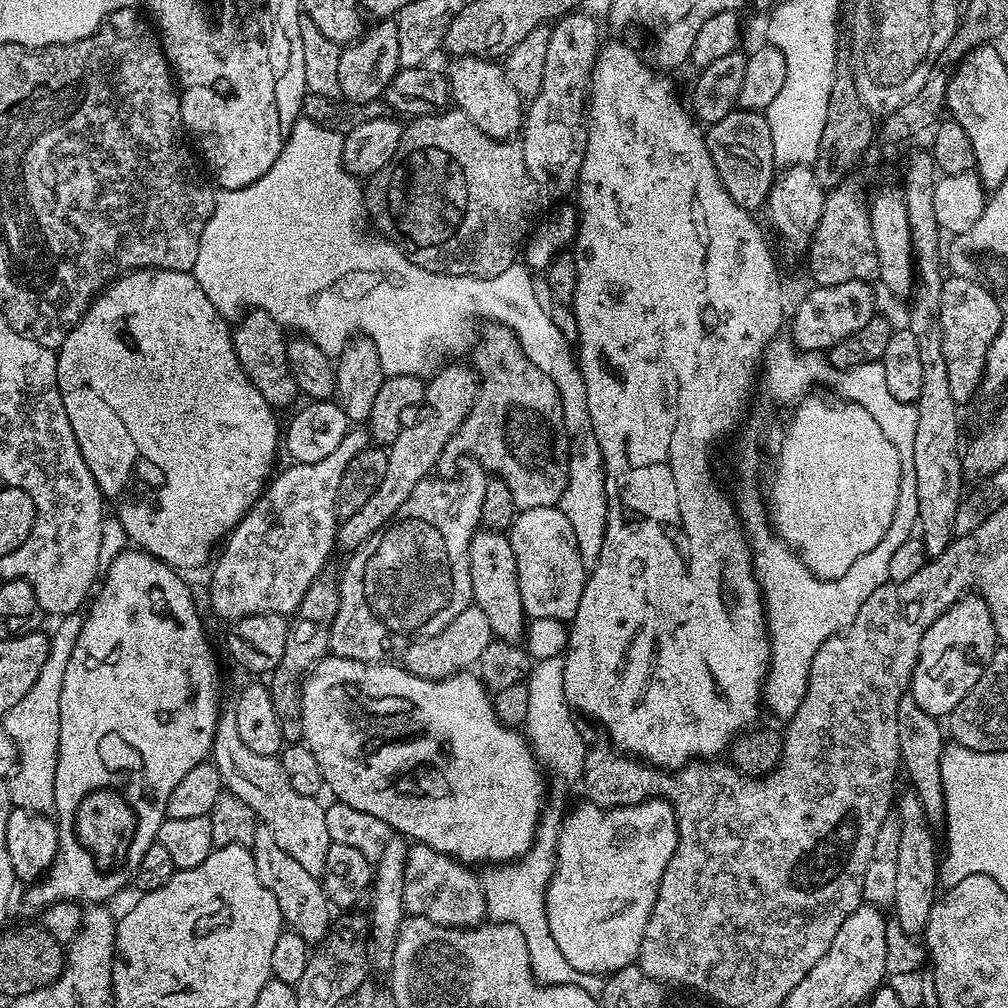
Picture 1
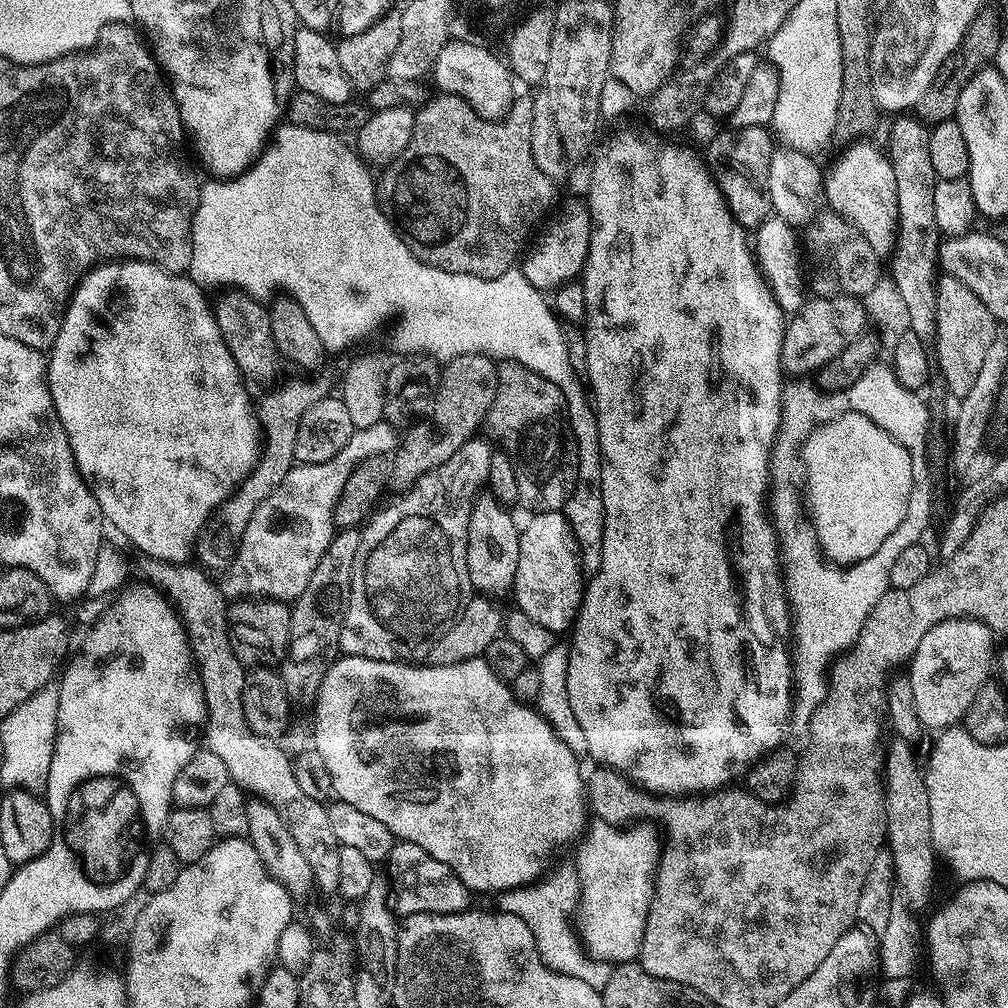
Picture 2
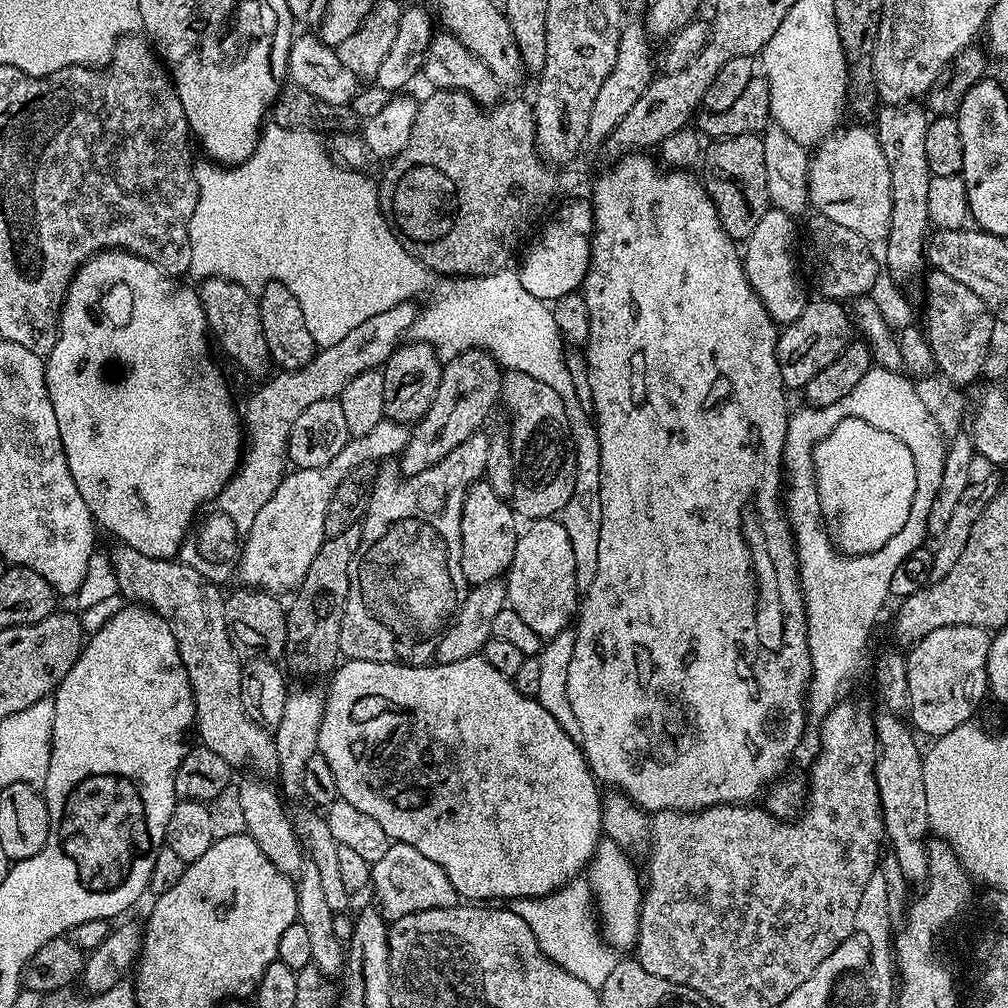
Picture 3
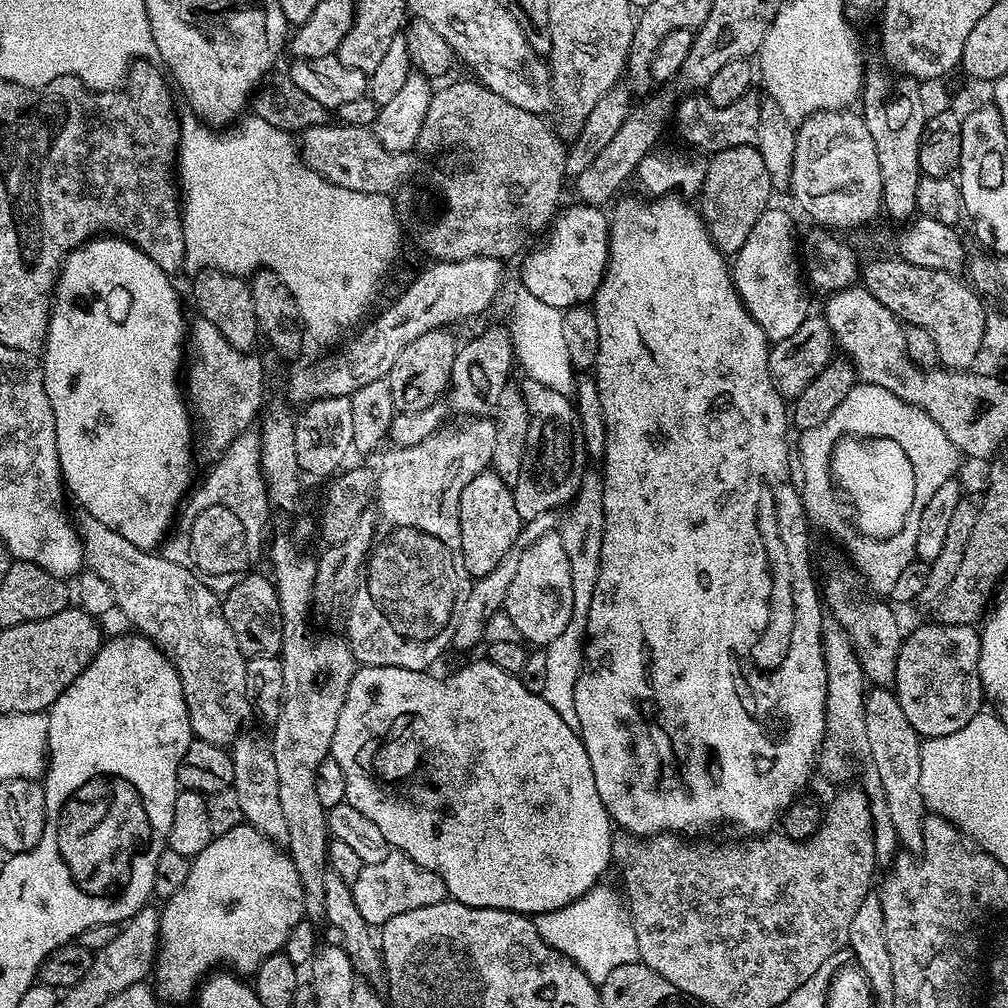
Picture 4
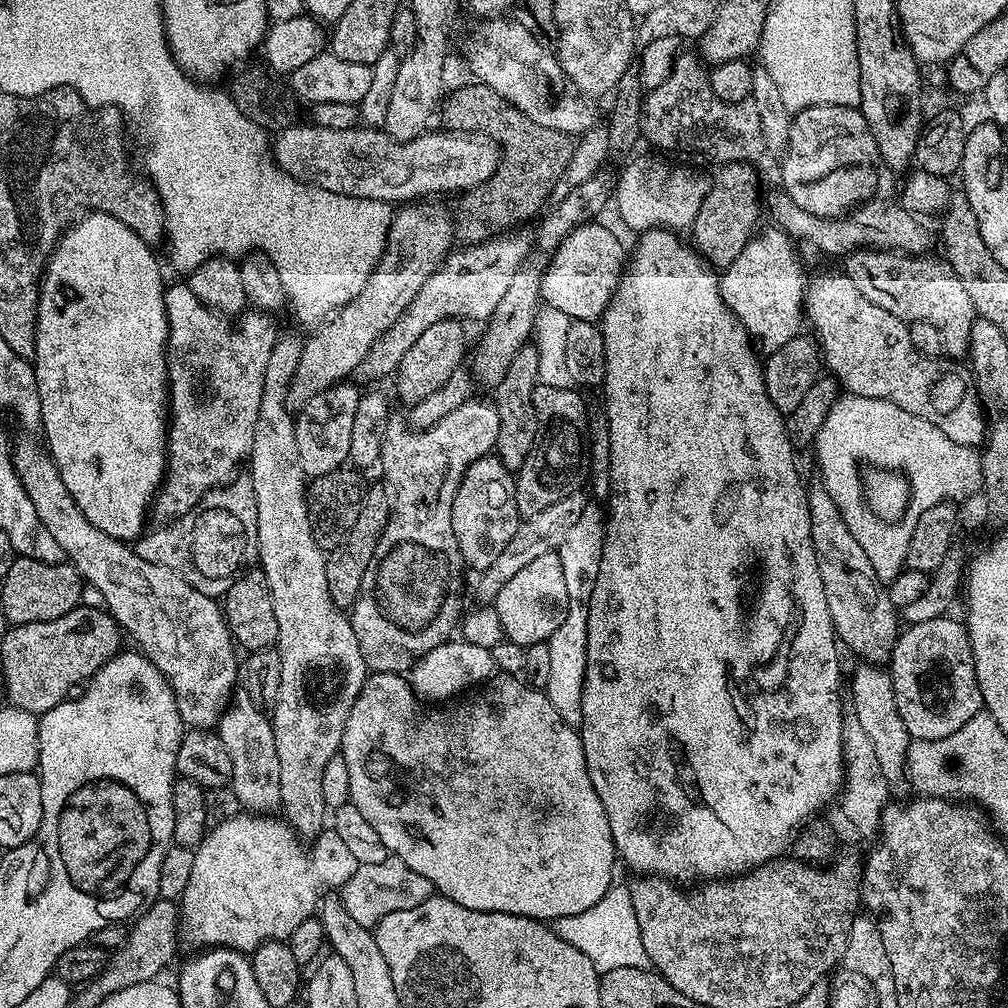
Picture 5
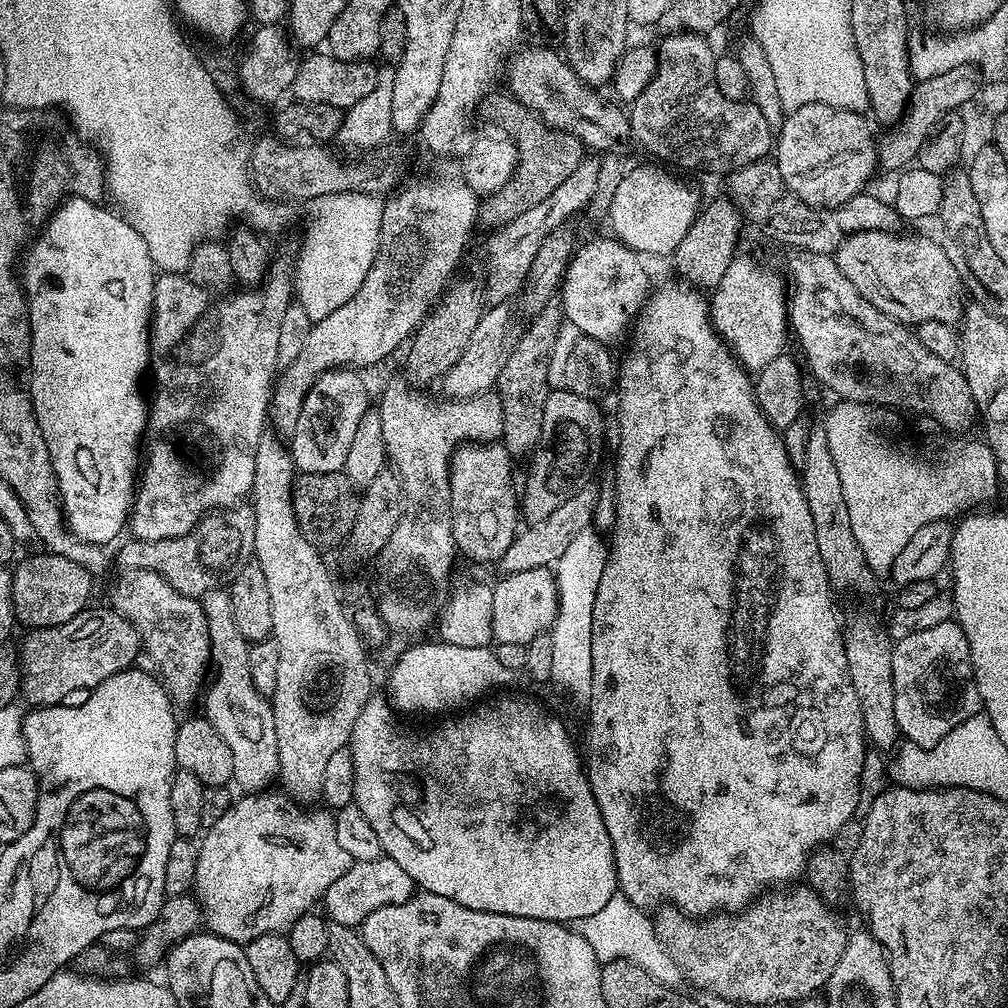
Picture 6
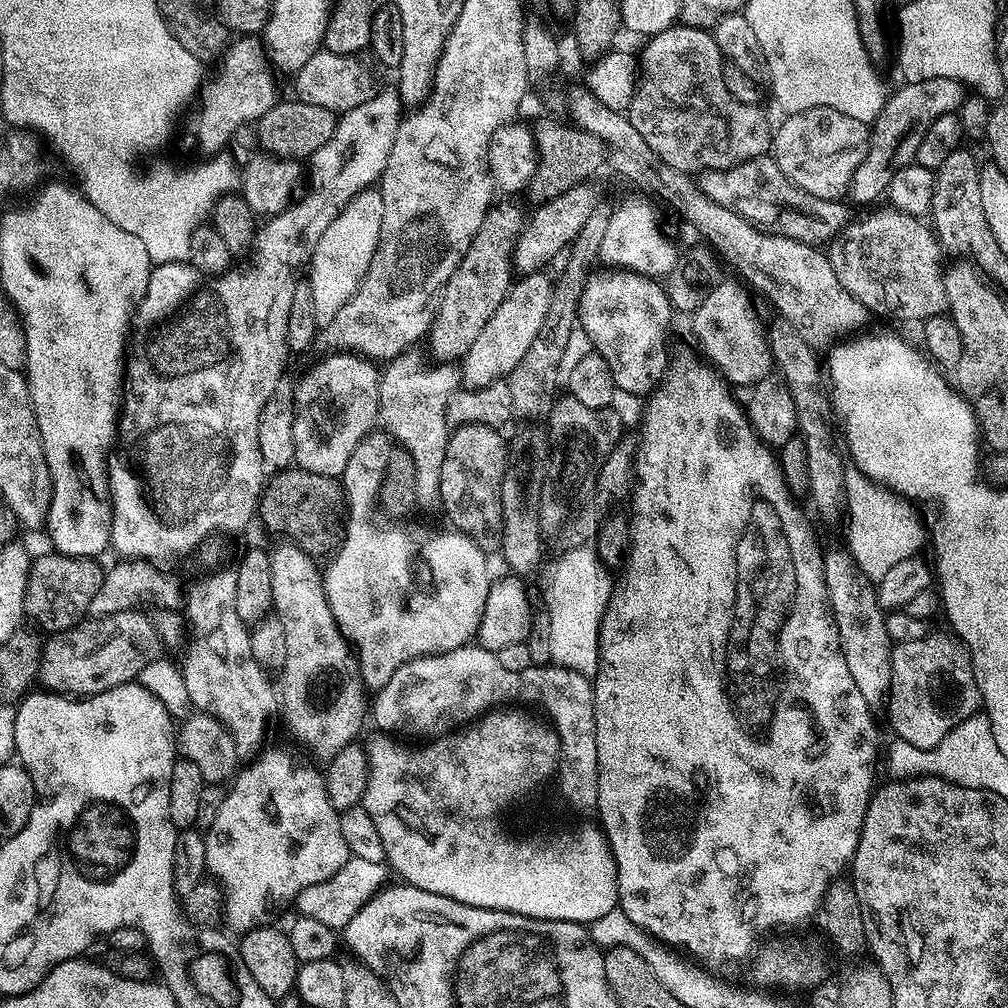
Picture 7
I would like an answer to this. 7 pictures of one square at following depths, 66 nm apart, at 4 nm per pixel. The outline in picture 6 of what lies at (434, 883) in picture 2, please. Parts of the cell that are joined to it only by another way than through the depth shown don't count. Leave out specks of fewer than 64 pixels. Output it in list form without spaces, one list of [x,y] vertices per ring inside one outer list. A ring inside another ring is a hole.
[[[383,855],[376,860],[357,860],[336,877],[334,886],[330,886],[322,897],[323,911],[333,924],[359,929],[365,918],[374,914],[382,906],[394,906],[412,899],[417,895],[416,884],[390,857]]]

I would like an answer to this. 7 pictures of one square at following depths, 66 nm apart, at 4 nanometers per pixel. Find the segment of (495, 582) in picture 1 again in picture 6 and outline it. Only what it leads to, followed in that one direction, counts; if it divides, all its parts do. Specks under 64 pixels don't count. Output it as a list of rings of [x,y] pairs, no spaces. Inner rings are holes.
[[[500,442],[460,445],[450,465],[450,510],[457,553],[476,564],[495,565],[510,550],[521,523],[518,492],[512,489],[514,457]]]

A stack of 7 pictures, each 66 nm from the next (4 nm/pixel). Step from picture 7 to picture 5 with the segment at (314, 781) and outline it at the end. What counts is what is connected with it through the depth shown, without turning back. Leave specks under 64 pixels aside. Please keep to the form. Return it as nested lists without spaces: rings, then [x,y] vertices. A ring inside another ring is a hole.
[[[241,814],[213,823],[203,840],[194,849],[194,871],[190,883],[180,895],[180,936],[196,950],[210,948],[234,948],[238,952],[251,953],[259,944],[268,940],[287,941],[306,914],[317,911],[328,888],[345,884],[350,880],[354,861],[342,846],[342,838],[334,834],[321,834],[311,841],[308,856],[301,837],[283,819],[272,814]]]

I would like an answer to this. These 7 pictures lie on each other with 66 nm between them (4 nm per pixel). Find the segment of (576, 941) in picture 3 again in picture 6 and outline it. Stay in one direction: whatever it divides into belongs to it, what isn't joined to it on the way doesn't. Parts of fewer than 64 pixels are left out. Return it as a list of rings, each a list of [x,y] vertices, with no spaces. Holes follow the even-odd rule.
[[[622,894],[612,896],[610,902],[602,906],[602,910],[590,914],[590,918],[579,920],[578,931],[584,935],[586,942],[590,942],[594,954],[601,962],[625,960],[646,970],[650,978],[654,978],[660,984],[676,986],[681,983],[681,970],[658,938],[653,917],[645,909],[634,906],[630,898]]]

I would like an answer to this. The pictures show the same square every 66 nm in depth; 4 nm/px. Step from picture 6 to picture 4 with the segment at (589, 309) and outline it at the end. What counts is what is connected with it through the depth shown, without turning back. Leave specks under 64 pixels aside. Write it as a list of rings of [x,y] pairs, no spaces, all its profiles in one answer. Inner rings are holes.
[[[572,202],[568,209],[561,211],[552,220],[547,229],[548,237],[544,240],[541,248],[536,248],[524,260],[520,268],[520,280],[523,291],[534,294],[538,302],[546,302],[546,306],[554,306],[561,310],[584,306],[595,296],[598,286],[604,277],[604,271],[608,265],[608,230],[610,216],[603,207],[595,204],[582,204]]]

